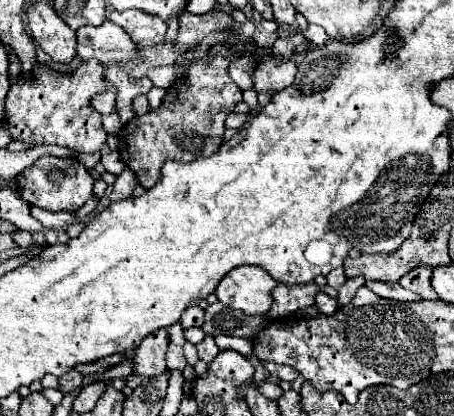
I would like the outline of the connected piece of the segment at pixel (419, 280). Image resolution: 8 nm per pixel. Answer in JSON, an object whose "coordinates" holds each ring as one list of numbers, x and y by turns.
{"coordinates":[[418,266,416,270,410,270,406,276,400,278,400,286,420,294,424,300,438,300,434,288,430,286,430,276,432,266]]}

